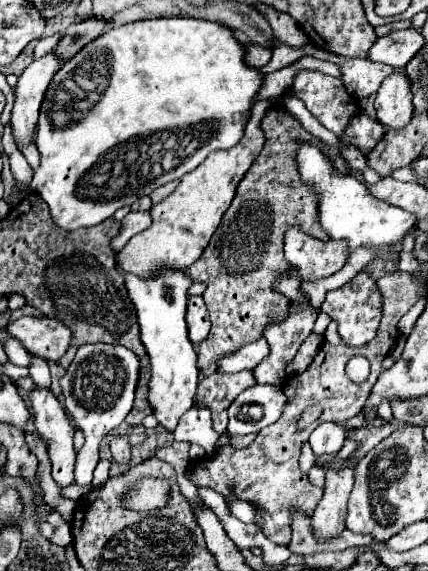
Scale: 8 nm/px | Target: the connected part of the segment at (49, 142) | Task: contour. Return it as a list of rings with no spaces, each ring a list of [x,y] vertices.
[[[164,17],[110,29],[64,63],[40,105],[36,133],[40,165],[30,183],[30,189],[48,203],[54,223],[68,231],[94,227],[116,209],[194,171],[212,151],[234,147],[244,135],[250,99],[262,85],[258,69],[246,67],[242,59],[244,47],[224,25],[208,19]]]

